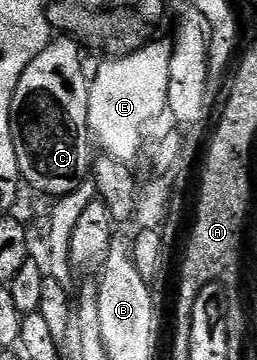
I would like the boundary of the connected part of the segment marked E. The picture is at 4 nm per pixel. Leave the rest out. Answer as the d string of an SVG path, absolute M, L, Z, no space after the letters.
M151 40L144 48L132 52L123 58L107 57L106 62L98 66L98 71L92 74L90 82L90 95L88 96L88 120L90 132L95 143L102 145L101 153L107 158L115 158L121 162L133 163L133 158L142 150L142 133L146 125L153 118L167 113L169 61L173 56L173 45L169 41L158 42Z

